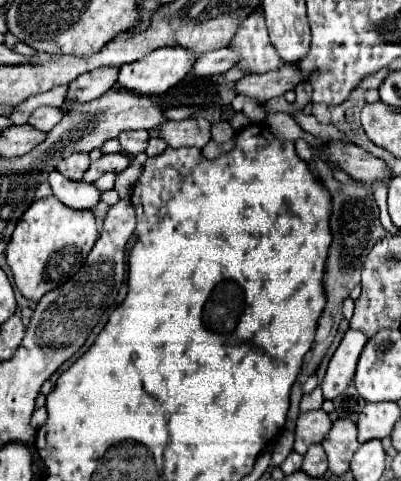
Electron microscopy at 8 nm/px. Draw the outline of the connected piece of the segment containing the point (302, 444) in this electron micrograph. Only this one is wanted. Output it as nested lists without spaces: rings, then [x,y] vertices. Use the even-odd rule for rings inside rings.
[[[323,410],[301,412],[297,418],[293,450],[299,454],[305,454],[311,444],[319,444],[325,438],[329,428],[331,428],[331,420],[329,420],[327,412],[323,412]]]

